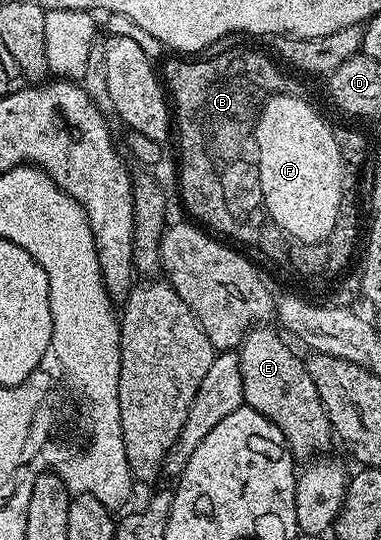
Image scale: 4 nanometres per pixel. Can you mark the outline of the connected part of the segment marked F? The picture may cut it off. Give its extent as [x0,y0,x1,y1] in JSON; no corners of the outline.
[258,99,344,239]

